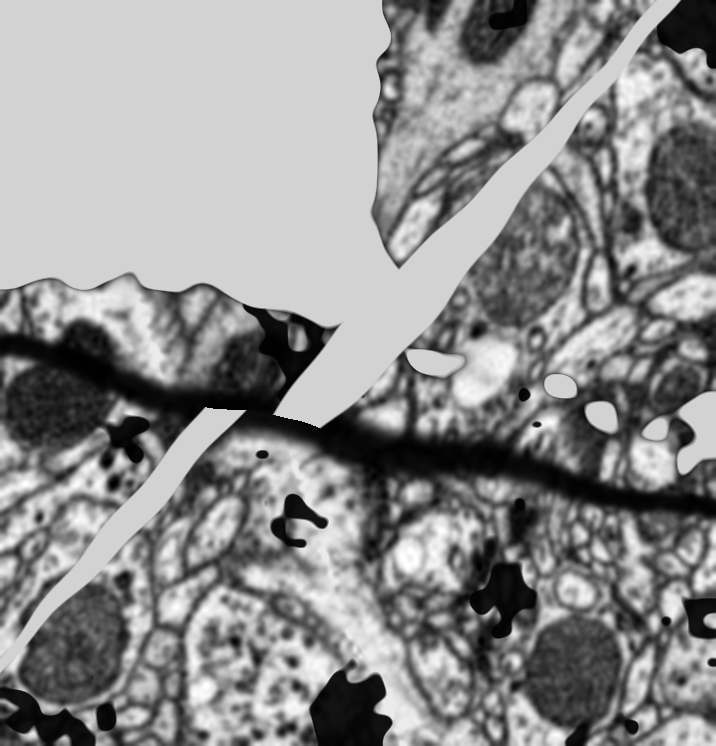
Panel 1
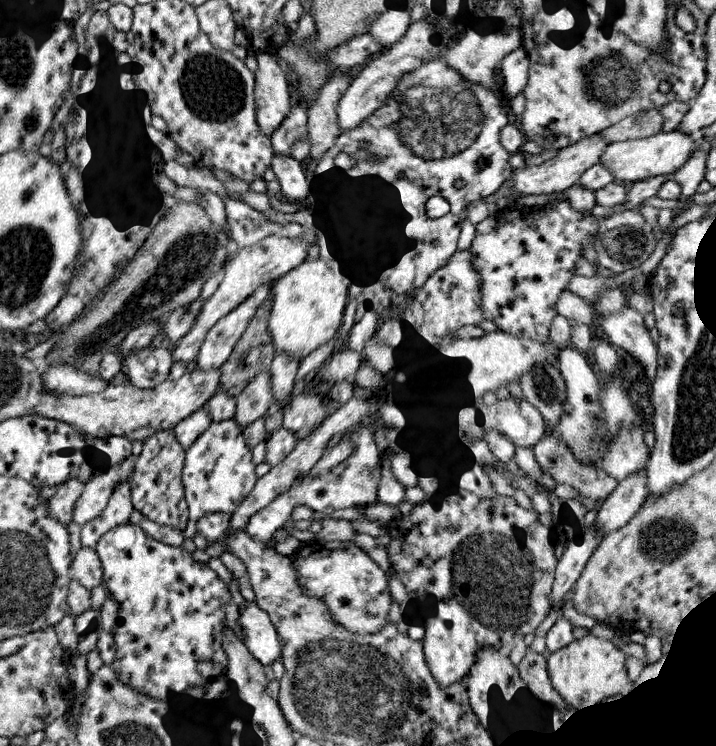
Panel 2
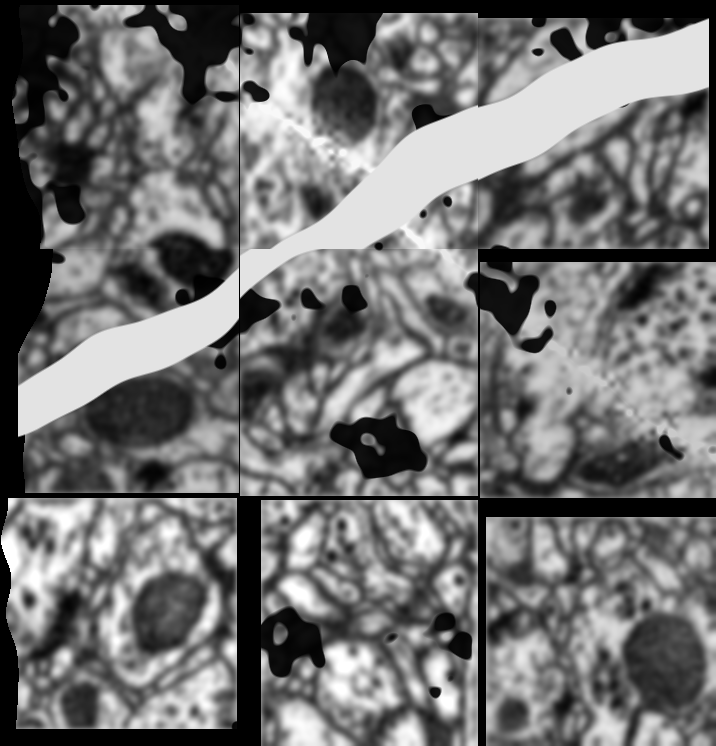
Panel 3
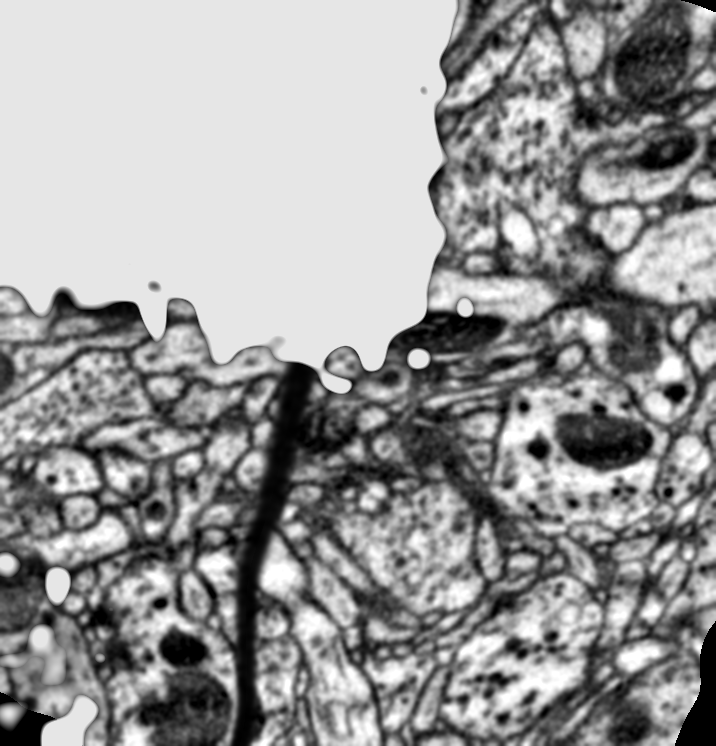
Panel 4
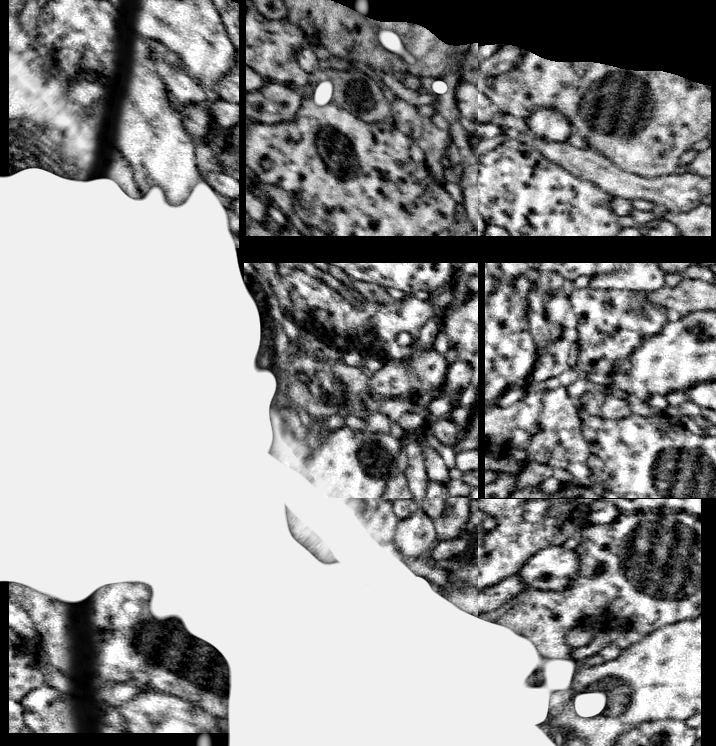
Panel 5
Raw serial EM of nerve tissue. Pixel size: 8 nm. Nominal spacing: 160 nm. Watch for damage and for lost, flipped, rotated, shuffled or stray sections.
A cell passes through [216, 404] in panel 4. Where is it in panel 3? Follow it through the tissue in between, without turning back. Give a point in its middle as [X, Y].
[392, 351]

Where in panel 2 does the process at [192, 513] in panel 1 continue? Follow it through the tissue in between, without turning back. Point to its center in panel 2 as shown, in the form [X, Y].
[63, 506]

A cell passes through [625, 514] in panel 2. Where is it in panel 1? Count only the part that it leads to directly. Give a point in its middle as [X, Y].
[675, 596]

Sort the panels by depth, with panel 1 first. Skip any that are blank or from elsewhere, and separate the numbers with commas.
1, 2, 3, 5, 4

